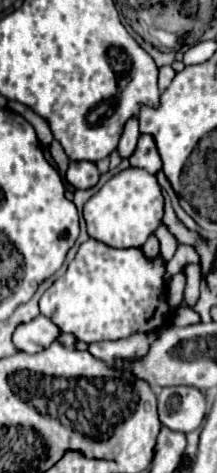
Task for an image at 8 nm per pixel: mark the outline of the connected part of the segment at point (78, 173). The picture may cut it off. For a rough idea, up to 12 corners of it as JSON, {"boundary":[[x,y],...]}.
{"boundary":[[70,162],[66,180],[80,190],[98,184],[94,162]]}

